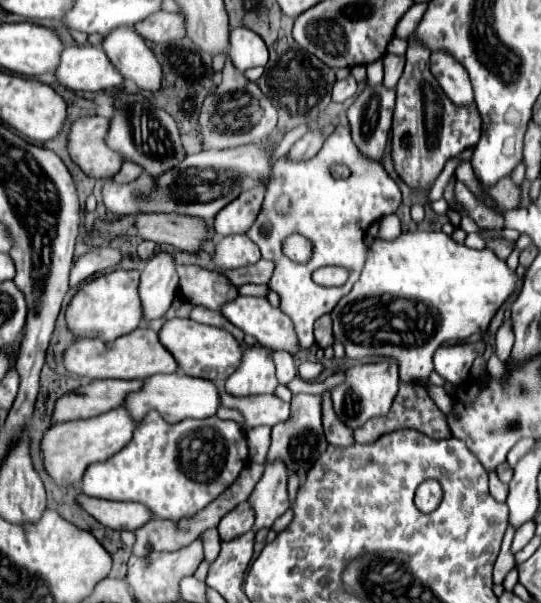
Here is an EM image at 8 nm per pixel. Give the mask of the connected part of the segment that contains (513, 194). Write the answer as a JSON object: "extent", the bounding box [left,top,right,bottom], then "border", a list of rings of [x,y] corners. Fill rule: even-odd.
{"extent":[485,178,521,210],"border":[[[505,178],[501,184],[497,184],[493,188],[485,188],[485,192],[495,200],[495,204],[499,208],[505,208],[505,210],[517,208],[519,196],[521,196],[521,190],[517,186],[513,186],[513,182],[509,178]]]}

